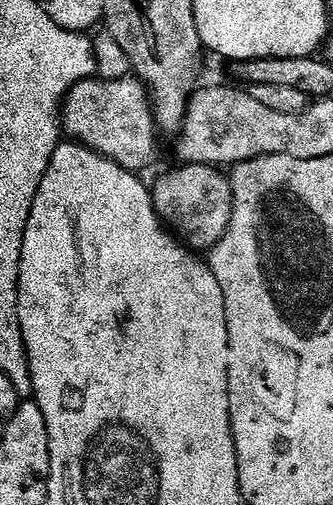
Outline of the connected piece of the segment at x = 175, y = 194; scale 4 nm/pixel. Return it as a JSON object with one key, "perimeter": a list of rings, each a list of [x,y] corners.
{"perimeter":[[[183,164],[167,172],[151,188],[151,201],[155,213],[164,225],[188,249],[199,254],[210,253],[211,249],[225,238],[233,214],[231,181],[223,176],[218,167],[210,164]]]}

